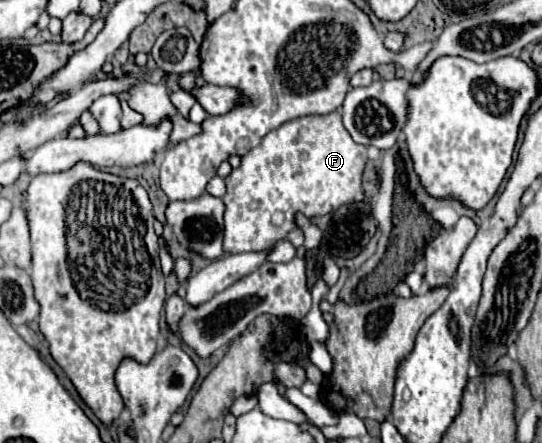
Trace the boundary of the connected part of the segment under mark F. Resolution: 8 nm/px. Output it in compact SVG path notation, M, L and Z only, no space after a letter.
M333 111L327 115L309 115L281 125L275 131L269 131L259 147L251 149L247 157L241 157L241 167L233 169L225 179L227 193L223 195L225 203L225 237L223 253L245 253L259 251L275 245L281 239L289 239L295 247L303 245L303 233L299 233L295 223L295 213L301 211L305 217L321 217L335 211L347 201L363 201L361 177L367 163L367 147L351 139L347 129L341 123L341 113Z

